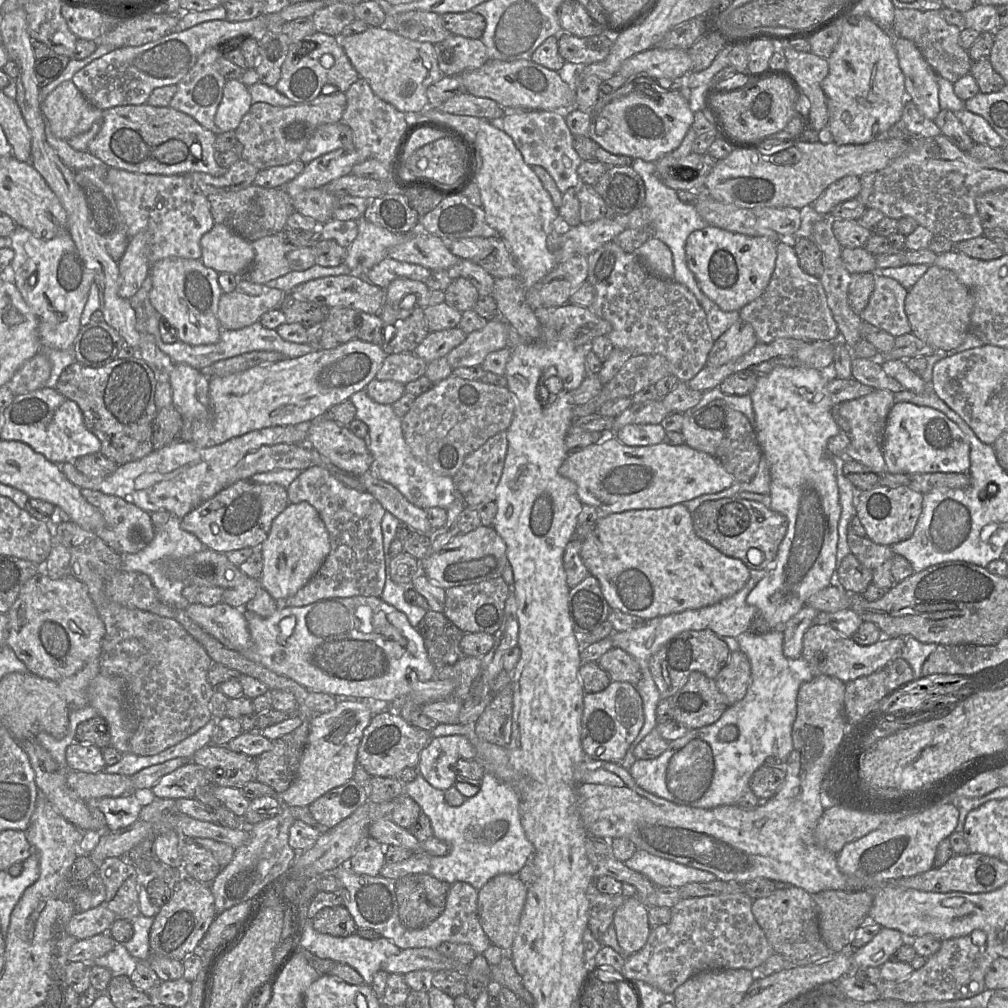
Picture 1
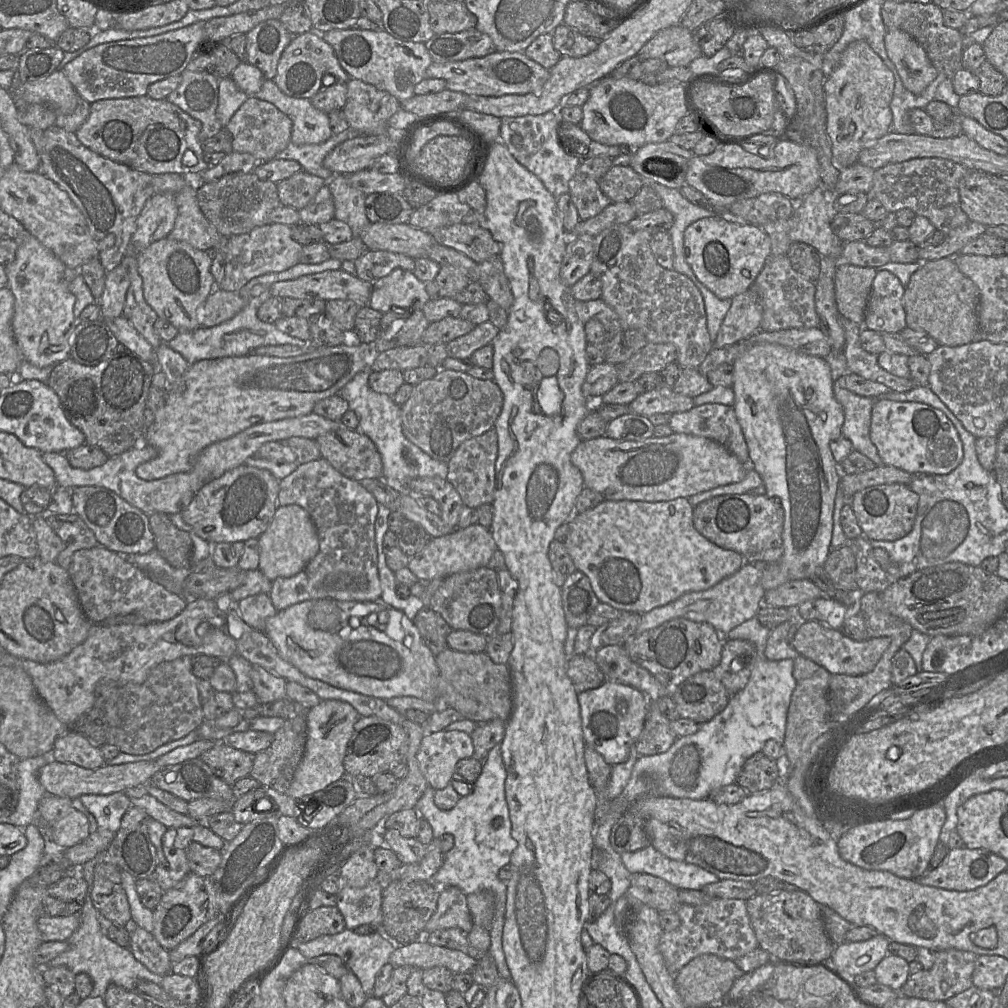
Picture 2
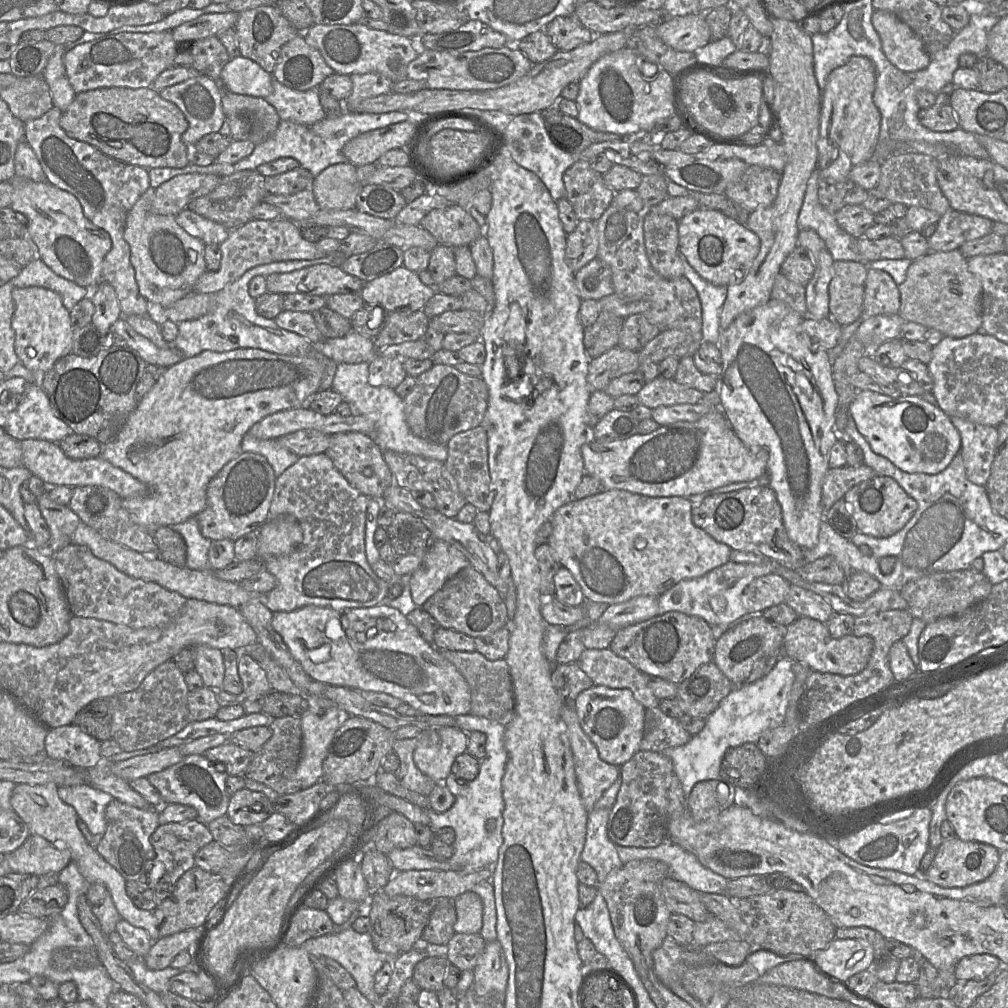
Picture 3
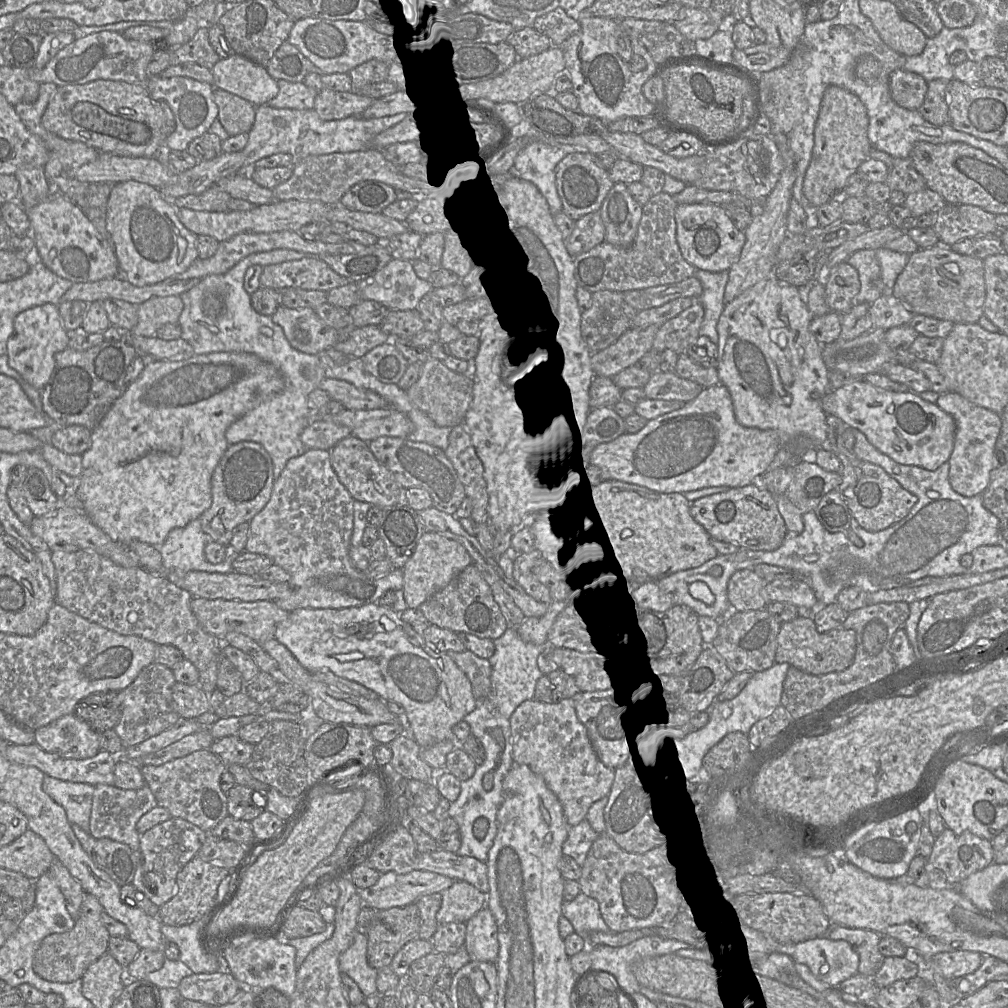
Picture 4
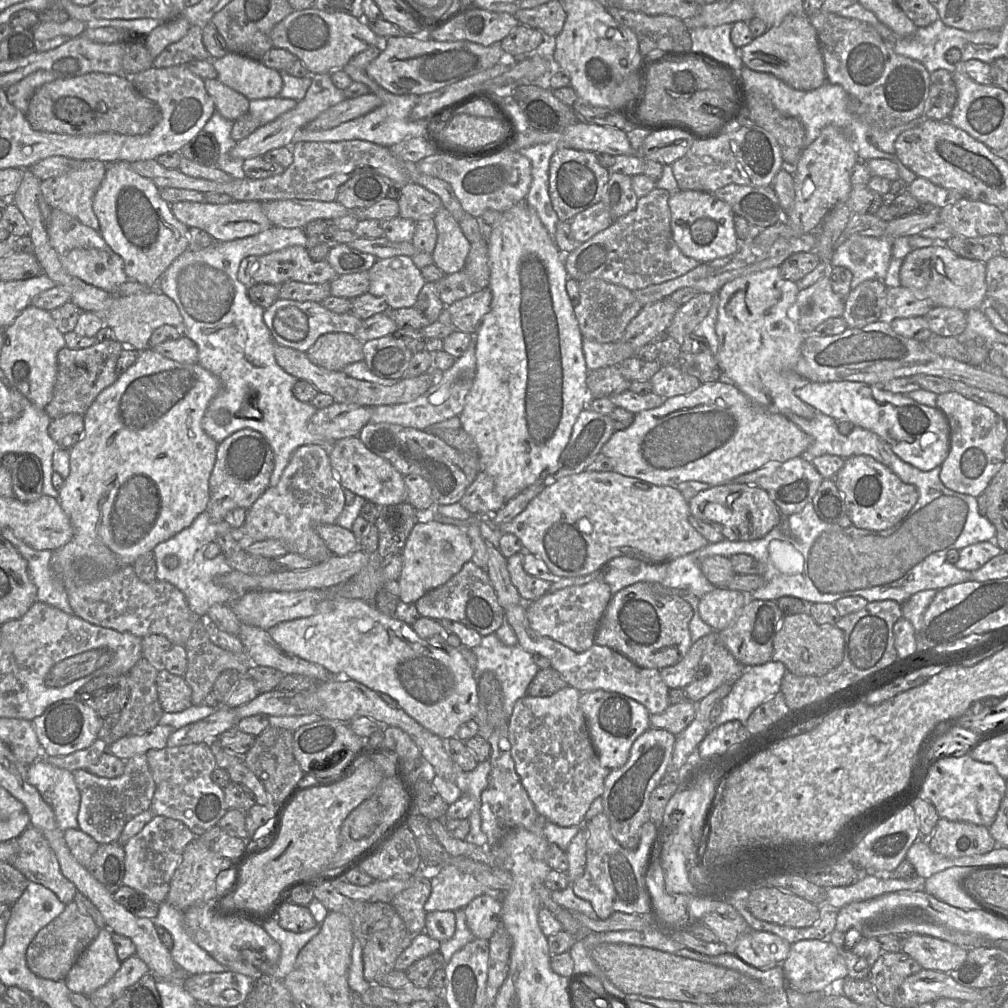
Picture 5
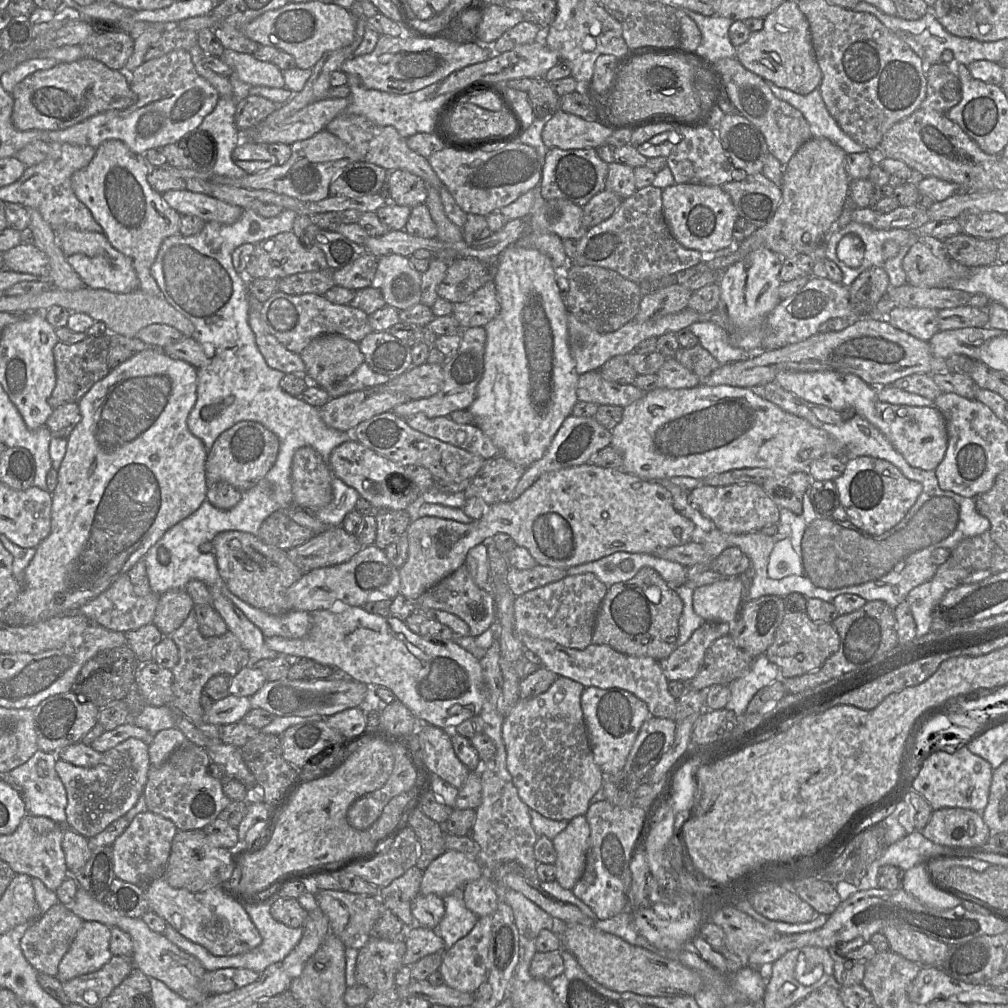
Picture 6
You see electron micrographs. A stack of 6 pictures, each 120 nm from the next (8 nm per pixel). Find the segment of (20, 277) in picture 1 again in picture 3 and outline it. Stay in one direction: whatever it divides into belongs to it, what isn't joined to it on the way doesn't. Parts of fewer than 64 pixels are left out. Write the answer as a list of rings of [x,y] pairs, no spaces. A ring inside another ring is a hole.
[[[43,287],[14,288],[12,299],[15,306],[12,317],[12,329],[15,333],[15,353],[26,369],[35,375],[43,375],[53,367],[58,359],[72,353],[73,327],[69,311],[63,305],[62,298],[58,293]]]

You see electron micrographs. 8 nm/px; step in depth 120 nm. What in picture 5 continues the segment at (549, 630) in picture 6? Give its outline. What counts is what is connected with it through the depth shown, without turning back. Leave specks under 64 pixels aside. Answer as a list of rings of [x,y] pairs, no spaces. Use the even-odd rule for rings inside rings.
[[[601,579],[583,585],[568,586],[526,603],[527,619],[530,627],[540,635],[552,638],[580,653],[594,644],[596,630],[612,595],[609,585]]]

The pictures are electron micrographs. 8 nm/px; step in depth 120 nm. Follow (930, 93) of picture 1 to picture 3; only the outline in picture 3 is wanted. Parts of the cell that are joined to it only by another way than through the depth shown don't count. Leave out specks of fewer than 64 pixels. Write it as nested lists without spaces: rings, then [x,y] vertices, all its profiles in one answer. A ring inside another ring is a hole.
[[[874,10],[872,24],[881,39],[883,52],[898,69],[914,72],[929,65],[930,55],[922,40],[895,14]]]

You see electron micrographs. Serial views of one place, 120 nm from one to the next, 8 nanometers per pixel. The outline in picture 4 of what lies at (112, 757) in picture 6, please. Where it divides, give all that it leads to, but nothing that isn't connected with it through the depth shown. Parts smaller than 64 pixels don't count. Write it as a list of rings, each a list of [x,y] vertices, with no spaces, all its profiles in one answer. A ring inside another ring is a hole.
[[[98,784],[92,798],[89,834],[95,839],[109,838],[139,850],[140,836],[136,825],[138,820],[157,806],[157,801],[148,785],[137,790],[126,790],[114,785]]]

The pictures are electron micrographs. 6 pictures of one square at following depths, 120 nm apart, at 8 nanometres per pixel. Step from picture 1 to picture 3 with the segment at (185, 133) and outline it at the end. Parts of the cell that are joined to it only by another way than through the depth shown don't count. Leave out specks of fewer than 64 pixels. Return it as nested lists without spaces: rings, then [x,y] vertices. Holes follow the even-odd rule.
[[[109,87],[78,93],[67,110],[62,112],[60,126],[68,137],[86,142],[106,156],[129,165],[148,170],[152,168],[183,168],[190,164],[188,151],[193,146],[186,145],[181,138],[188,128],[185,116],[174,103],[164,100],[158,92],[150,87],[137,89]]]

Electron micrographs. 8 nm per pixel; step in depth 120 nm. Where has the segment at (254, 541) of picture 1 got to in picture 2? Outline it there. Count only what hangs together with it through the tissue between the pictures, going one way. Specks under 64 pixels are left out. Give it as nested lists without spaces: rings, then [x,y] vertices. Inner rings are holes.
[[[242,464],[205,484],[182,510],[182,518],[209,543],[245,542],[268,528],[278,508],[279,489],[279,480],[271,472]]]

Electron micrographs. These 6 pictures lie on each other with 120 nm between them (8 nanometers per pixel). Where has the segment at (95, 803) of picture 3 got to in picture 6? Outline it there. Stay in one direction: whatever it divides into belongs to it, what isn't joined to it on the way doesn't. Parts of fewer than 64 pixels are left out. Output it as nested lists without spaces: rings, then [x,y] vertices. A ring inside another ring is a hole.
[[[38,749],[27,762],[11,770],[9,776],[14,787],[19,790],[23,797],[26,810],[29,814],[48,817],[65,827],[67,824],[66,806],[68,800],[65,786],[55,770],[57,758],[55,753],[44,752]],[[41,760],[47,764],[47,772],[44,776],[40,776],[37,771],[38,762]]]

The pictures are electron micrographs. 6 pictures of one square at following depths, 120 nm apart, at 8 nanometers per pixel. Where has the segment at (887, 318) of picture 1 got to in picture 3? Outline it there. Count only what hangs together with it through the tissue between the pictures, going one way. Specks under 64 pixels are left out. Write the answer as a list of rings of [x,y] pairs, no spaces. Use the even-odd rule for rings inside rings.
[[[869,268],[865,281],[863,311],[859,319],[898,314],[899,309],[900,293],[893,278],[885,271]]]

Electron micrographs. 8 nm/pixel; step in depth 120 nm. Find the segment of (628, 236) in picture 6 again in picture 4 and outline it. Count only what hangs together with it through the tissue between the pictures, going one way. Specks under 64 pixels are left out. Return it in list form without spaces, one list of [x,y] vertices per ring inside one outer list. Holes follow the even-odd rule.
[[[670,194],[653,195],[642,206],[642,217],[630,247],[619,247],[603,241],[591,250],[573,258],[577,285],[594,293],[601,290],[626,292],[681,282],[694,275],[696,268],[682,256],[676,239],[675,208]]]

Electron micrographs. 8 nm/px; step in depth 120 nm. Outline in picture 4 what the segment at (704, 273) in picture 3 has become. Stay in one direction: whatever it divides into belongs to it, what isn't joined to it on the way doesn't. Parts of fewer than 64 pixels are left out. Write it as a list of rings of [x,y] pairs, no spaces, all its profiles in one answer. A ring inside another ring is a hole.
[[[679,204],[675,208],[676,239],[683,258],[696,269],[729,271],[739,258],[746,237],[735,227],[722,206],[716,204]]]

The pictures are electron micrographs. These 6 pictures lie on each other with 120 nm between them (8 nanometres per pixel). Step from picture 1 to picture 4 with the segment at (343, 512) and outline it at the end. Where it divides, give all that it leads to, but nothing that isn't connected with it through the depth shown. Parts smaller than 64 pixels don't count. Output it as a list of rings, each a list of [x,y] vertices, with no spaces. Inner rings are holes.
[[[308,449],[302,455],[291,458],[280,476],[274,481],[272,493],[266,506],[249,522],[249,534],[245,551],[267,556],[289,575],[290,595],[276,599],[281,609],[292,612],[302,608],[347,608],[377,603],[388,590],[403,587],[402,568],[394,568],[388,574],[372,578],[358,570],[352,563],[349,550],[354,522],[353,497],[339,481],[330,461],[330,451]]]

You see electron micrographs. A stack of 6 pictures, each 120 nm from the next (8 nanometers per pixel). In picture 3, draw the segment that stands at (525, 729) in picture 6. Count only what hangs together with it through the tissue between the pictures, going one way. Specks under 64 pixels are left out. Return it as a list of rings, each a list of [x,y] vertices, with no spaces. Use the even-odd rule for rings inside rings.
[[[573,704],[563,706],[561,718],[567,726],[580,797],[589,813],[604,792],[619,778],[620,768],[599,757],[596,746],[579,724]]]

